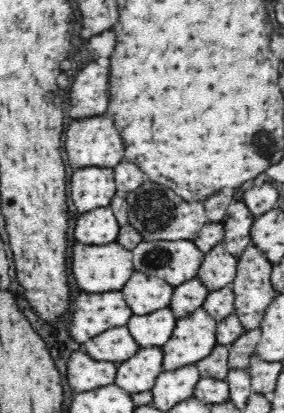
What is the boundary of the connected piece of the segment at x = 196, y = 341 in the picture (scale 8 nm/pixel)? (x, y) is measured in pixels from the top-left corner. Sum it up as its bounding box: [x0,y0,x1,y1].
[161,306,217,370]

